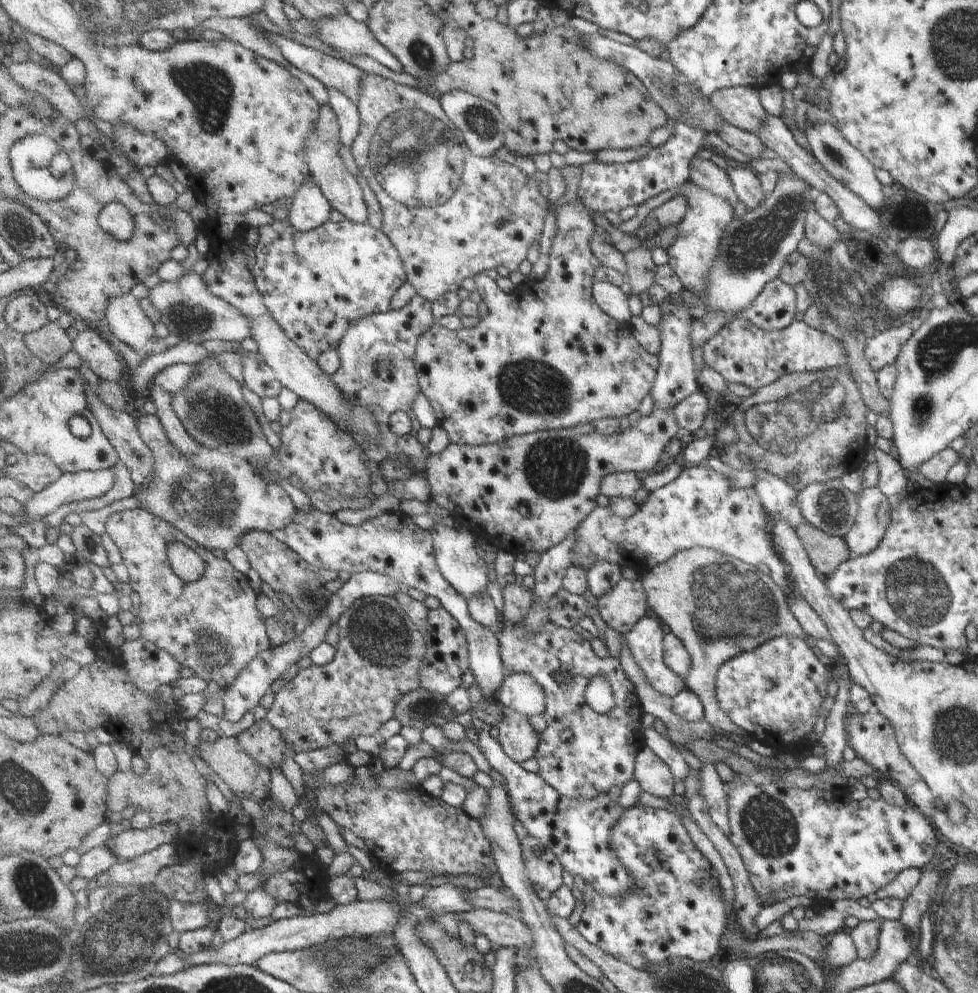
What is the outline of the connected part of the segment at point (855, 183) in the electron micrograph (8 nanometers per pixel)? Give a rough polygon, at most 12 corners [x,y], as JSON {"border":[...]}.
{"border":[[830,124],[805,128],[814,160],[879,213],[874,167]]}

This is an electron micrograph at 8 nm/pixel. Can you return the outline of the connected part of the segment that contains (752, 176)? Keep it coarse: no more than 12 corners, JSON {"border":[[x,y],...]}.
{"border":[[748,164],[726,168],[735,197],[746,210],[762,204],[765,192]]}

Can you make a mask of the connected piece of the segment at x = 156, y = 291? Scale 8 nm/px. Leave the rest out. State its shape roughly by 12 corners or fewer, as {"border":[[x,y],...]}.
{"border":[[199,274],[162,282],[148,300],[172,335],[241,342],[250,321]]}

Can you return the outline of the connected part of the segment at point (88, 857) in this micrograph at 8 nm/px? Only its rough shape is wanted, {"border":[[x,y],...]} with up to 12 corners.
{"border":[[103,845],[83,854],[73,873],[90,884],[121,861]]}

